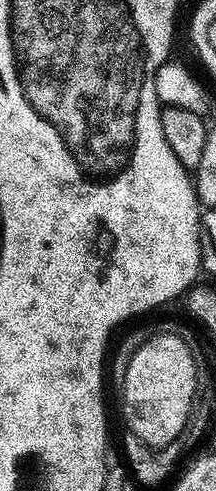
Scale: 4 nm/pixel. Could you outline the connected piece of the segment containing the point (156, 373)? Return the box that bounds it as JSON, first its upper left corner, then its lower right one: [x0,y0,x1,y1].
[119,331,195,449]

